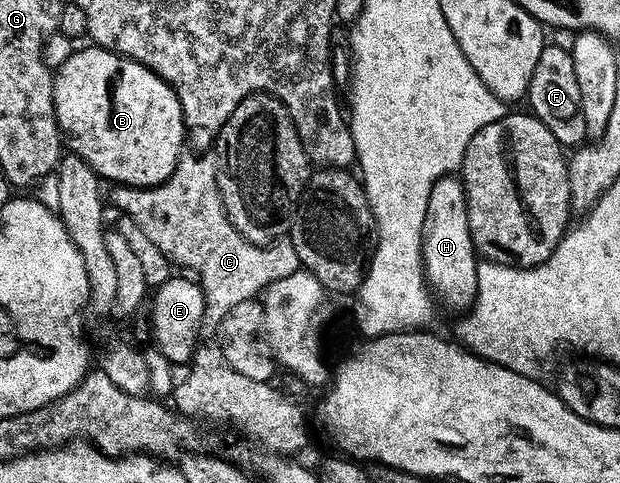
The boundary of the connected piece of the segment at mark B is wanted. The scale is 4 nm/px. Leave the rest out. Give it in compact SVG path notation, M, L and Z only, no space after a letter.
M89 48L75 51L72 59L57 70L54 79L54 113L62 129L65 148L88 163L103 182L115 181L115 186L131 189L152 189L162 185L176 171L178 160L184 155L182 144L188 136L180 99L172 86L148 67L129 61L119 53Z

